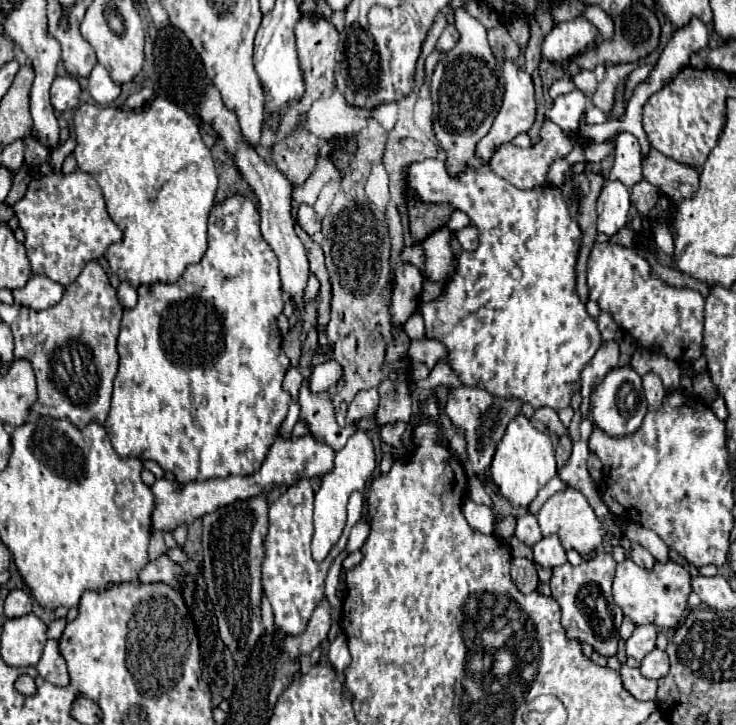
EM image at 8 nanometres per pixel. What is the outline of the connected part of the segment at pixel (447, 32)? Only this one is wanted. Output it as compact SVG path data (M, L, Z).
M449 24L449 26L443 30L443 34L441 34L439 42L437 42L437 48L443 50L443 52L449 52L449 50L457 44L457 40L459 40L459 32L457 32L457 28L455 28L453 24Z

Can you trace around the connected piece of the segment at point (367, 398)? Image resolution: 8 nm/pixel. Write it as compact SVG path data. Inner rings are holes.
M365 390L365 392L359 392L355 396L355 400L351 402L349 406L349 412L347 412L347 424L353 424L353 422L359 422L361 418L367 418L367 416L373 416L375 410L377 410L377 404L379 404L379 394L377 390Z

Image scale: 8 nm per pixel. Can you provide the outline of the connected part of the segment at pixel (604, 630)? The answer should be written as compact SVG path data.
M597 554L573 566L569 562L553 568L551 576L551 596L561 604L563 610L563 628L567 638L591 644L601 656L615 656L619 642L619 626L623 622L623 612L613 602L611 582L615 576L617 562L611 554Z

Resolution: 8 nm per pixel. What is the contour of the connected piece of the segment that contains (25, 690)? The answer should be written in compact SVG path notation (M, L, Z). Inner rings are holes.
M23 674L17 679L15 688L24 695L33 695L37 690L35 681L27 674Z

